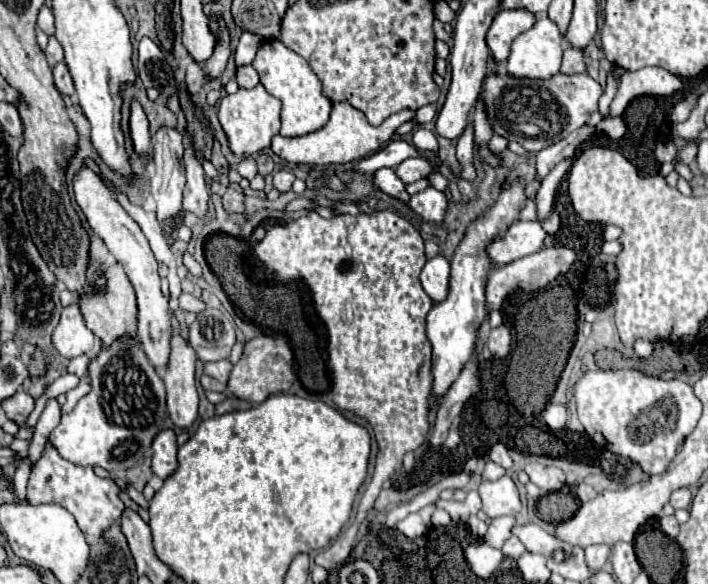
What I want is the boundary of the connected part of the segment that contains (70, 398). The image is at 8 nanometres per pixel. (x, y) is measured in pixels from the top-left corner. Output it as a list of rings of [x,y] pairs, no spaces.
[[[83,378],[81,380],[81,384],[75,388],[75,390],[71,390],[71,392],[67,392],[67,402],[61,406],[61,412],[63,414],[67,414],[85,394],[89,392],[89,378]]]

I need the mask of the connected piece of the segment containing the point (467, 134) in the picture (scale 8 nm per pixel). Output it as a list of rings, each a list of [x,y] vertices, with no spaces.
[[[471,120],[467,122],[465,130],[459,136],[457,158],[459,158],[461,166],[463,166],[461,176],[467,178],[467,180],[473,180],[475,178],[475,170],[473,170],[473,122]]]

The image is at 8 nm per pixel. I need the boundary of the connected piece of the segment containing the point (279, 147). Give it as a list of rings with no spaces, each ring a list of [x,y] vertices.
[[[337,102],[333,104],[331,110],[331,118],[329,122],[305,136],[297,136],[297,138],[283,138],[283,136],[275,136],[271,140],[271,150],[287,160],[287,162],[295,162],[295,164],[313,164],[313,166],[327,166],[327,164],[347,164],[347,162],[355,162],[361,160],[373,152],[377,152],[381,146],[385,146],[391,136],[395,134],[395,130],[407,122],[415,118],[415,110],[401,110],[393,116],[389,116],[383,124],[379,124],[377,128],[371,126],[365,118],[365,114],[357,108],[353,108],[349,102]]]

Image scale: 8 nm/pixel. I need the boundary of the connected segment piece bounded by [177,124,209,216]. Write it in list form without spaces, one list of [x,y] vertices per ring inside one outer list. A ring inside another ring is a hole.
[[[183,124],[177,126],[181,136],[183,136],[183,164],[185,164],[185,172],[187,172],[187,186],[185,186],[185,194],[183,194],[183,208],[195,212],[197,216],[205,216],[207,214],[207,202],[209,202],[209,188],[205,184],[205,172],[201,168],[201,160],[197,158],[197,152],[191,144],[189,132]]]

